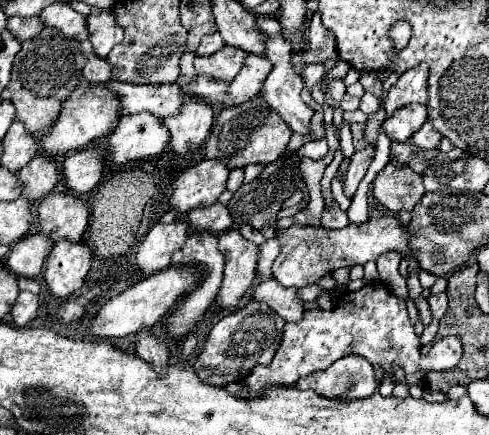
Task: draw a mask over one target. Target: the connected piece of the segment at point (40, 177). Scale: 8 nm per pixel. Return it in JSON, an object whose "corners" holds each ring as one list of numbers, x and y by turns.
{"corners":[[40,154,18,172,18,178,24,182,22,196,26,196,28,200,38,200,52,192,60,178,60,170,54,158]]}

